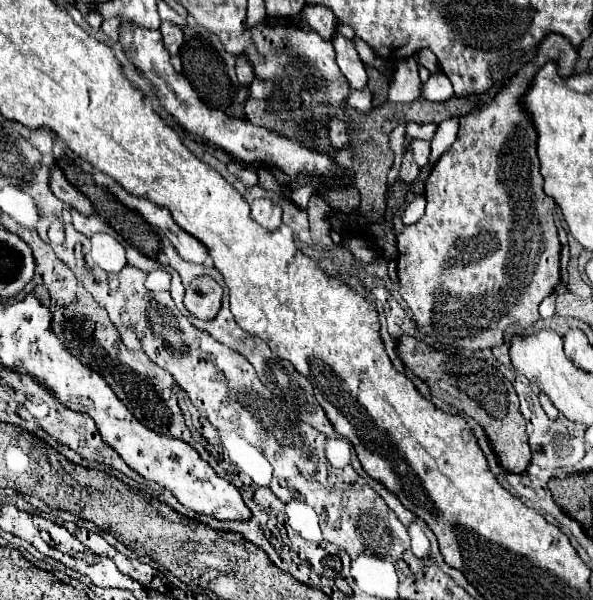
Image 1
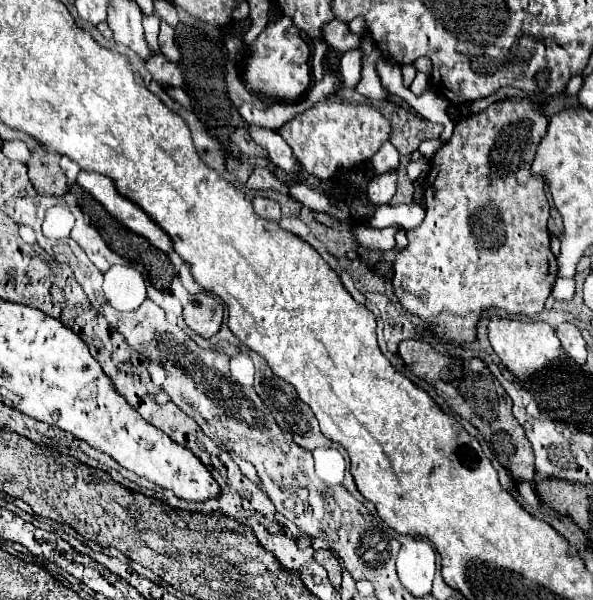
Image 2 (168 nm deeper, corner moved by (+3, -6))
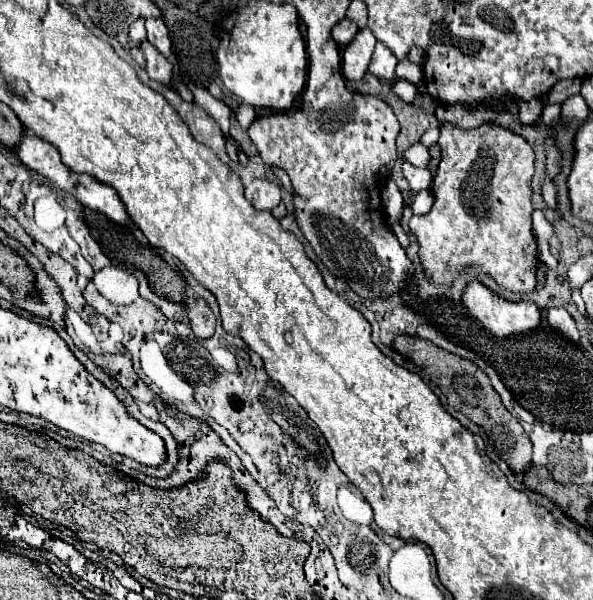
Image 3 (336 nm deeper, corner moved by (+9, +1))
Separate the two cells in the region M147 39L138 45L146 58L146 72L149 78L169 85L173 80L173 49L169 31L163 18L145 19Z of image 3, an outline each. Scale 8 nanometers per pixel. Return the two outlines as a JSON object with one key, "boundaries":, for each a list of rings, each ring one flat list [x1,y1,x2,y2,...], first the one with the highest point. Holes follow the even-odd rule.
{"boundaries":[[[163,18,145,19,147,40,158,48,165,58,173,58,172,42]],[[144,39,142,43,138,45,141,48,142,53,146,58,146,72,148,72,149,78,157,80,164,85,169,85,173,80,173,60,172,58,165,58,162,53,159,52,156,46]]]}

